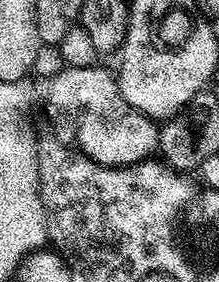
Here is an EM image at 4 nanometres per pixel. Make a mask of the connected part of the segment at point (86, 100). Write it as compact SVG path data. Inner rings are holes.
M94 66L91 68L65 68L59 74L55 74L53 79L48 81L47 88L49 93L45 96L45 112L49 115L49 120L53 124L58 124L63 131L69 136L74 136L76 147L87 158L91 158L100 164L106 164L108 168L124 168L127 164L137 164L140 160L150 159L158 151L159 148L159 128L158 125L150 116L145 116L139 110L135 110L135 106L131 106L123 98L123 94L117 85L116 75L112 71L108 72L107 69L101 68L102 66Z

